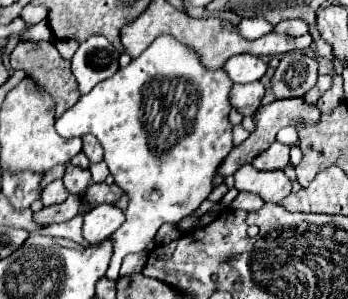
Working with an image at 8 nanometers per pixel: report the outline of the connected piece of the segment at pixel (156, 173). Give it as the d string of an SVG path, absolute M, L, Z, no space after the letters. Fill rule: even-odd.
M171 35L157 37L139 57L131 59L131 63L123 69L119 69L113 77L101 81L93 87L91 93L83 95L69 111L65 111L57 123L55 129L61 137L83 137L87 133L95 135L99 143L105 149L105 163L109 165L111 175L115 177L115 183L125 191L129 197L129 207L125 211L127 221L113 233L113 255L109 269L105 273L107 279L117 281L119 267L125 255L139 253L153 247L155 233L163 223L179 223L183 217L189 217L213 191L213 179L217 167L223 163L223 159L231 153L233 141L231 141L231 123L229 123L229 91L233 87L233 81L223 69L207 69L199 55L183 45L177 43ZM151 105L171 105L171 113L177 113L175 127L177 141L169 149L155 151L151 149L151 135L145 125L151 125Z

